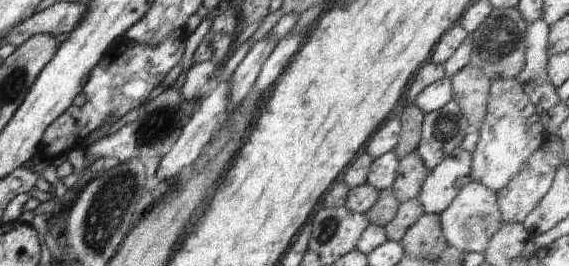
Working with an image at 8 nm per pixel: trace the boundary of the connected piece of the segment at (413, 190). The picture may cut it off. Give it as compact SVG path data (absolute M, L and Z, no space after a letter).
M416 151L399 159L396 180L391 186L398 202L417 199L428 173L428 167Z

